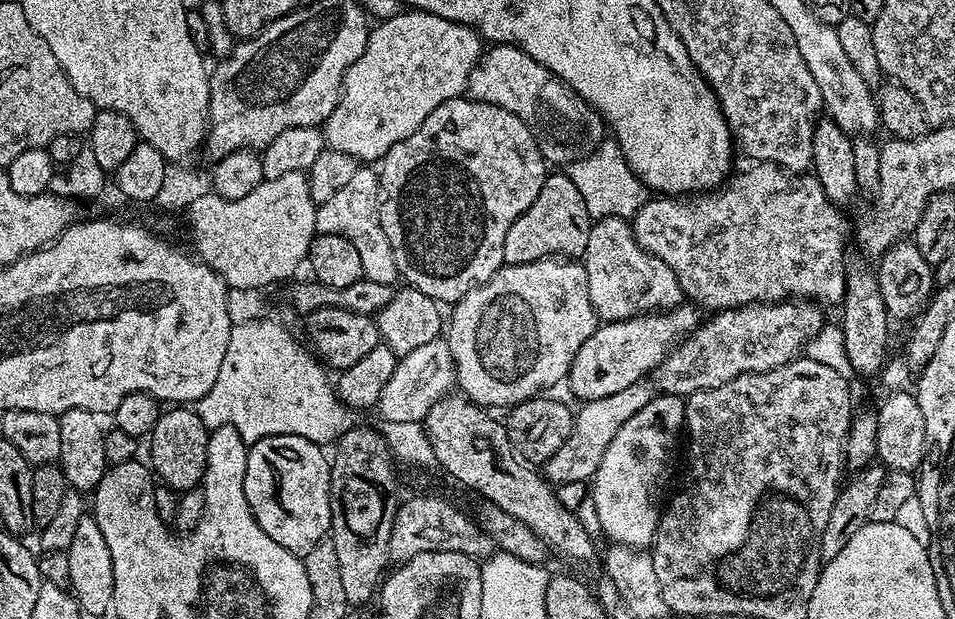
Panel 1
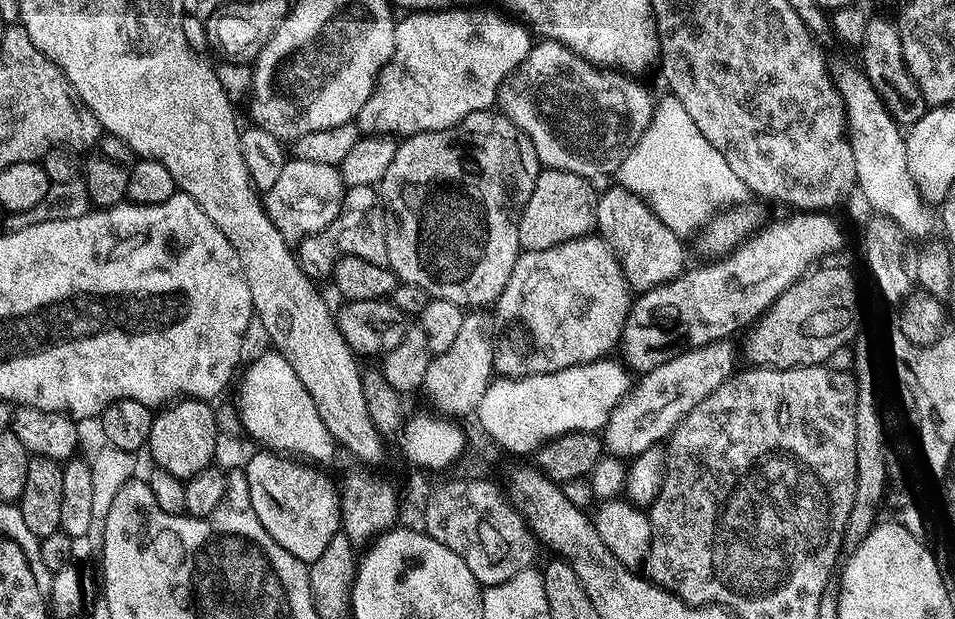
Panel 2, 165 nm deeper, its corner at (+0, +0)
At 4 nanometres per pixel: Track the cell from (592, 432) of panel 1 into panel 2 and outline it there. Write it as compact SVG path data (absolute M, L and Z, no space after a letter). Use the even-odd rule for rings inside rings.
M731 339L715 340L700 348L689 348L662 362L662 366L643 373L637 379L640 381L631 385L628 395L612 411L608 423L604 425L603 447L613 456L635 458L648 448L667 441L682 418L686 418L686 414L690 414L690 410L694 410L694 406L698 406L706 394L714 394L714 390L727 385L728 375L736 364L732 343Z

